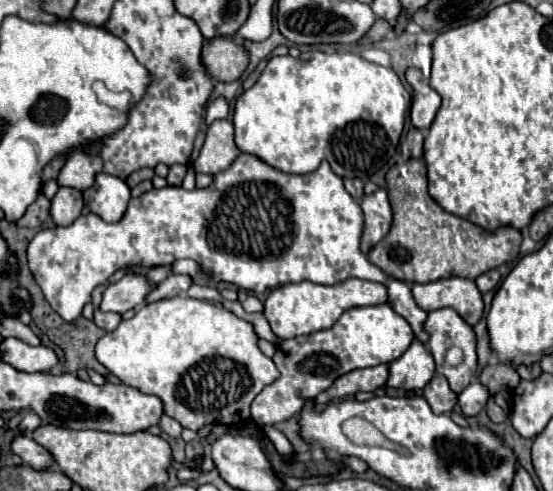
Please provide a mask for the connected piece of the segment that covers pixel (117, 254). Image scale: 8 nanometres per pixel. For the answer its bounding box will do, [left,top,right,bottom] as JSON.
[27,153,429,343]

